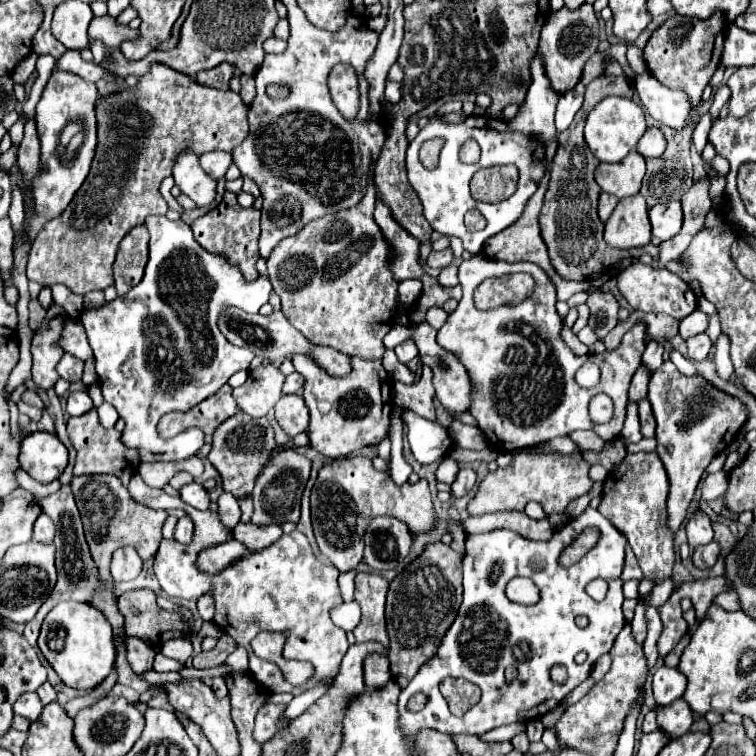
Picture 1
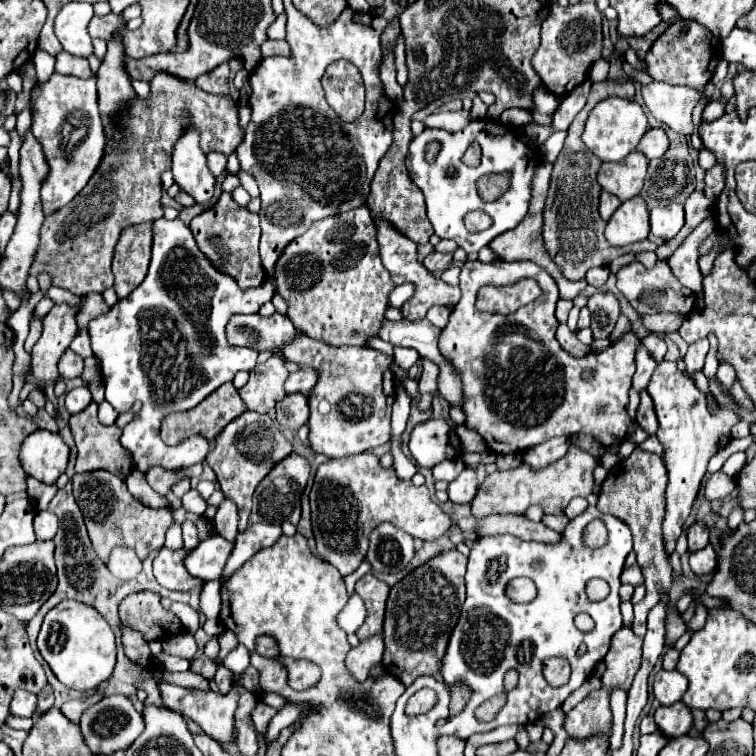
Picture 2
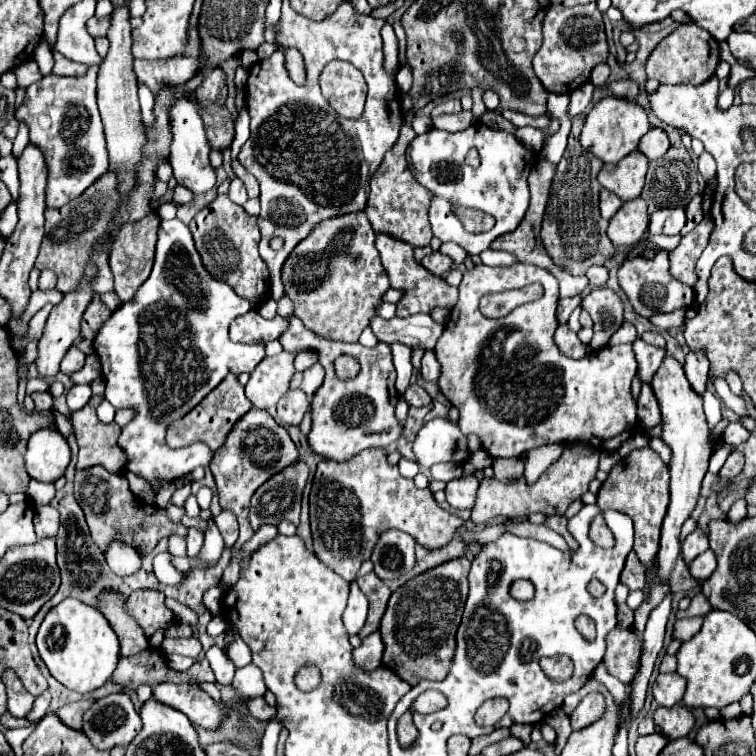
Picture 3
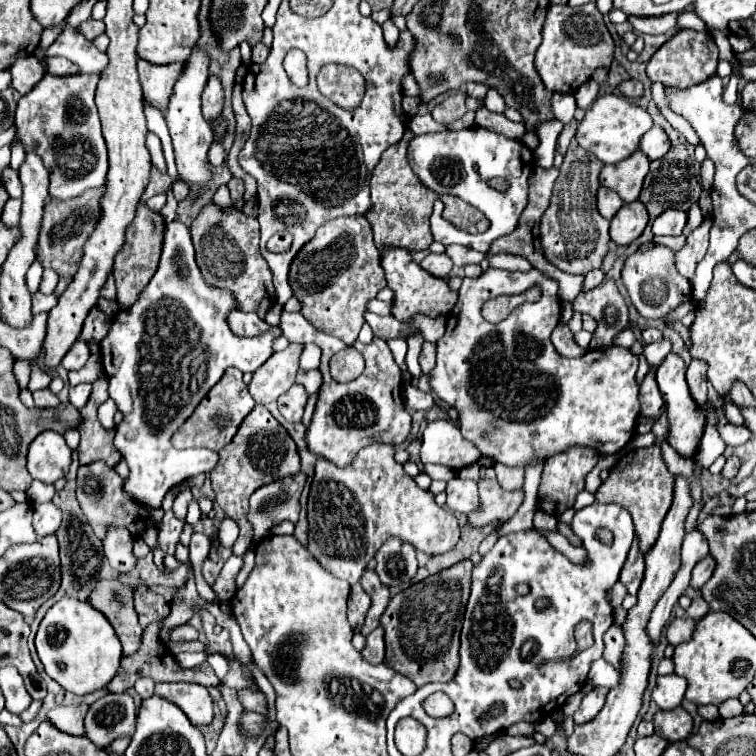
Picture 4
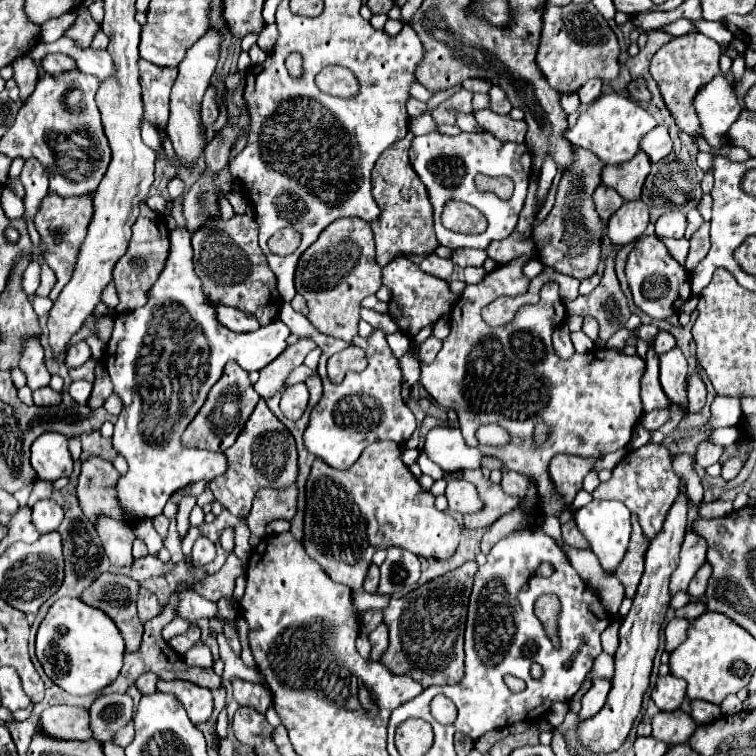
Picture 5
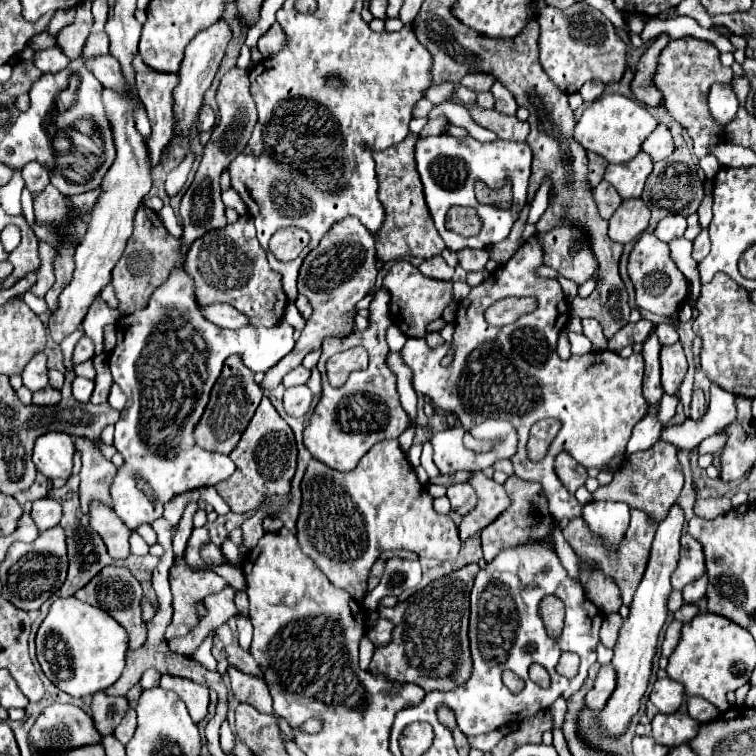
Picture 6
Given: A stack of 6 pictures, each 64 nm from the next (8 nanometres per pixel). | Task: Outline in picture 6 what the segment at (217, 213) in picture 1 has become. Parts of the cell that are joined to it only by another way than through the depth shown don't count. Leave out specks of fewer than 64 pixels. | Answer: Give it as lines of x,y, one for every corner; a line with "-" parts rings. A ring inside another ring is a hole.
242,216
236,224
228,224
224,230
212,230
198,238
188,250
182,268
194,280
198,304
228,302
250,320
250,326
272,328
282,320
288,302
282,290
282,274
272,272
268,266
266,252
256,238
254,220
250,216

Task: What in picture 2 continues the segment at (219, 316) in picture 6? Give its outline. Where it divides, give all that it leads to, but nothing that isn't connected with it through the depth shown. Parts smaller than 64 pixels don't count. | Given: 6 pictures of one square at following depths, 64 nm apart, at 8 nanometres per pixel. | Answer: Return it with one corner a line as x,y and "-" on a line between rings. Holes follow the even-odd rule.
236,314
226,326
228,342
234,346
248,346
258,352
268,348
282,348
294,338
294,324
288,316
272,314
270,318
260,318
260,314

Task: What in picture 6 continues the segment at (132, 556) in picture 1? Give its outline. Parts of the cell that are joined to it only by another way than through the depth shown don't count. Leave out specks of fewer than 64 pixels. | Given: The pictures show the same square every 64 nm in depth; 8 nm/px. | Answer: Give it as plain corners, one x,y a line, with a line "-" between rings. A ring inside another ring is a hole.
92,502
88,516
90,516
90,526
102,536
102,540
108,548
108,554
114,560
128,558
128,554
130,554
130,544
128,544
130,528
114,514
114,510
108,506
102,506
100,502

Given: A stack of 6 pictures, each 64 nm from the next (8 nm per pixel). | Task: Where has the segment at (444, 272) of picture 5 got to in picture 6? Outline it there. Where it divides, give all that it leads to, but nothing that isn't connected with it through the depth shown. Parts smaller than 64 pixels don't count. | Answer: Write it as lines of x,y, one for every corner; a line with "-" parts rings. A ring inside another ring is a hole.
434,256
430,260
424,260
418,270
428,276
428,278
434,278
434,280
452,280
454,276
454,268
450,268
442,256

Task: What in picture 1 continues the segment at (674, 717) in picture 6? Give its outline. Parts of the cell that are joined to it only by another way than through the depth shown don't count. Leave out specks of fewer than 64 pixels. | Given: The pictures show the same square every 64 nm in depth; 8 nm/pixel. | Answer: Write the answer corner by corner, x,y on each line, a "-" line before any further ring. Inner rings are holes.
680,698
668,706
658,706
656,708
658,714
658,726
662,732
666,732
670,738
678,738
682,734
686,734
694,722
692,718
692,710
690,706
686,706
686,702

